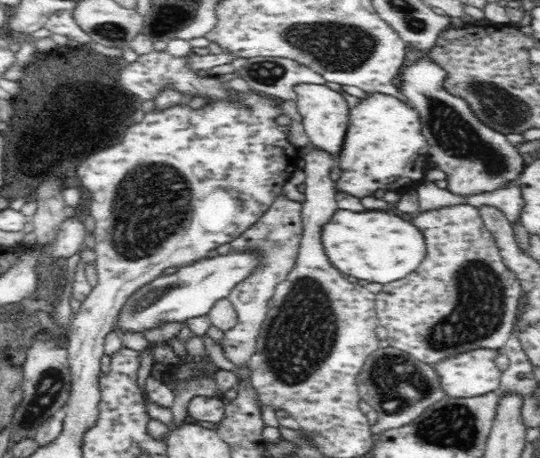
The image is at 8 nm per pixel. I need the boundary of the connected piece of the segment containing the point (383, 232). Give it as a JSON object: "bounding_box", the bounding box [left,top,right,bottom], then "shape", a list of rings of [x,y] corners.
{"bounding_box":[322,210,426,284],"shape":[[[338,210],[330,224],[326,224],[326,232],[322,234],[326,254],[330,256],[330,262],[344,274],[356,276],[360,280],[368,280],[368,283],[388,284],[408,276],[414,272],[420,262],[426,257],[426,244],[422,232],[386,212],[350,212],[350,210]]]}

